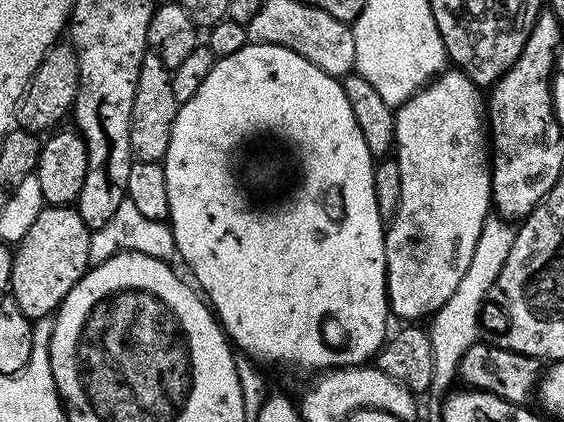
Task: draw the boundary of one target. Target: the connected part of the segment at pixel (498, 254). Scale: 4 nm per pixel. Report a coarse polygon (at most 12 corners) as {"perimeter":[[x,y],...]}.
{"perimeter":[[485,222],[459,289],[427,330],[434,392],[450,390],[463,353],[478,342],[485,302],[514,228]]}

